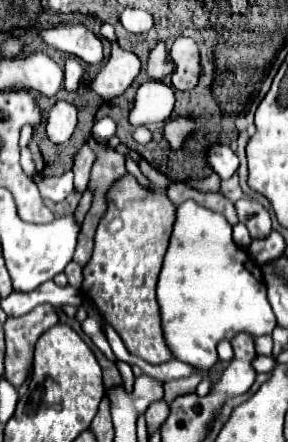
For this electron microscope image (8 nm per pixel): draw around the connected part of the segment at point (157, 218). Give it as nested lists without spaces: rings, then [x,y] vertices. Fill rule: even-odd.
[[[124,175],[112,185],[108,191],[108,201],[108,211],[96,231],[94,253],[82,269],[84,279],[80,291],[116,329],[132,355],[152,365],[170,361],[172,357],[160,329],[156,281],[176,219],[176,205],[170,203],[164,191],[142,189],[130,175]],[[114,219],[122,221],[122,227],[116,231],[110,229]]]

